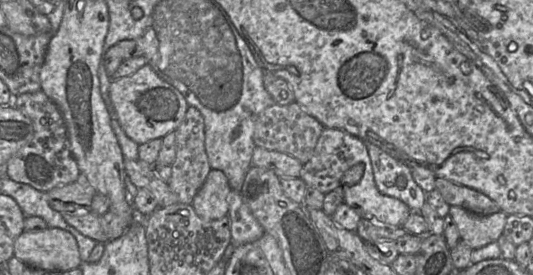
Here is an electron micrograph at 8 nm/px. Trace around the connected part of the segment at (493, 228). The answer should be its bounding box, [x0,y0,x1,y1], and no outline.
[449,206,507,249]

